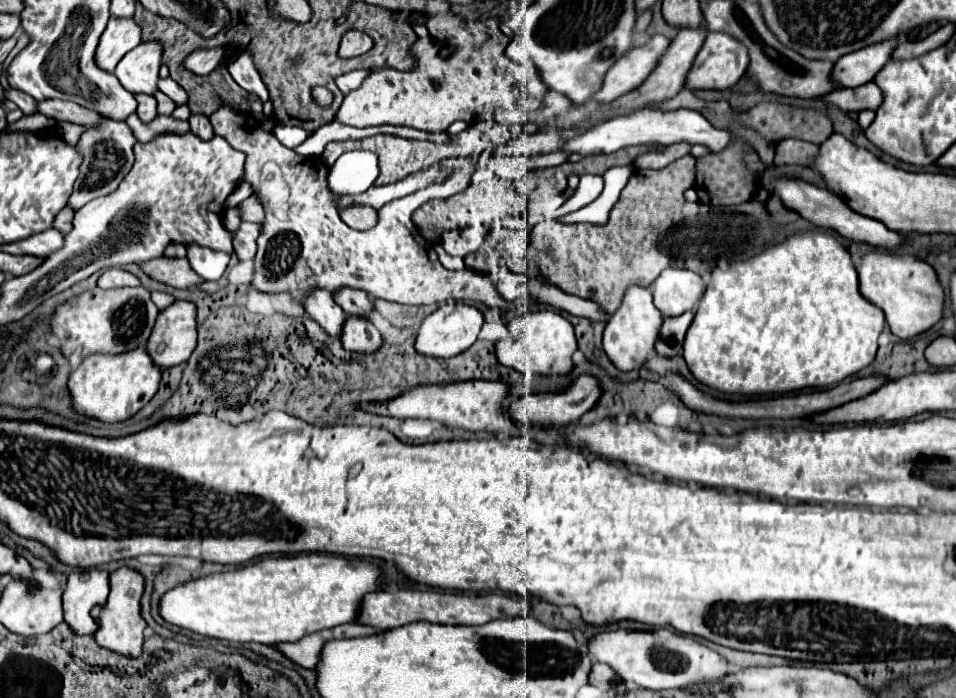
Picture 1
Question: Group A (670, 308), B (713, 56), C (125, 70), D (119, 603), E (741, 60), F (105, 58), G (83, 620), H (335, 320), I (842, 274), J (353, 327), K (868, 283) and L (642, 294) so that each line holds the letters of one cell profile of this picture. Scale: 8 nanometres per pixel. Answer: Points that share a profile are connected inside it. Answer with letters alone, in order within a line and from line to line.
A
B E
C
D
F
G
H
I
J
K
L

